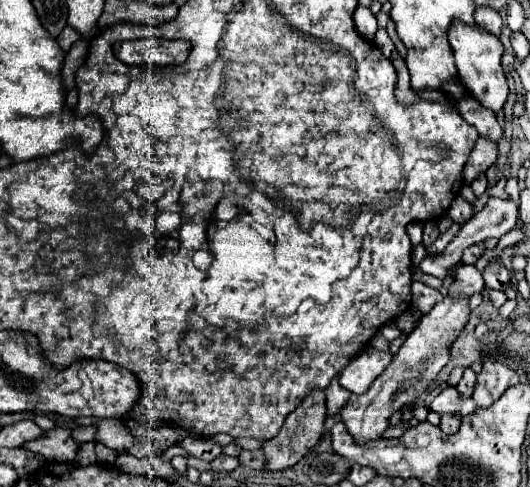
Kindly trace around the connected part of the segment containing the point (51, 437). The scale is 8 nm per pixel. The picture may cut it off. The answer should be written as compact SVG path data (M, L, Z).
M63 427L45 431L39 439L25 443L25 447L49 461L75 461L79 453L79 443L73 439L73 431Z

